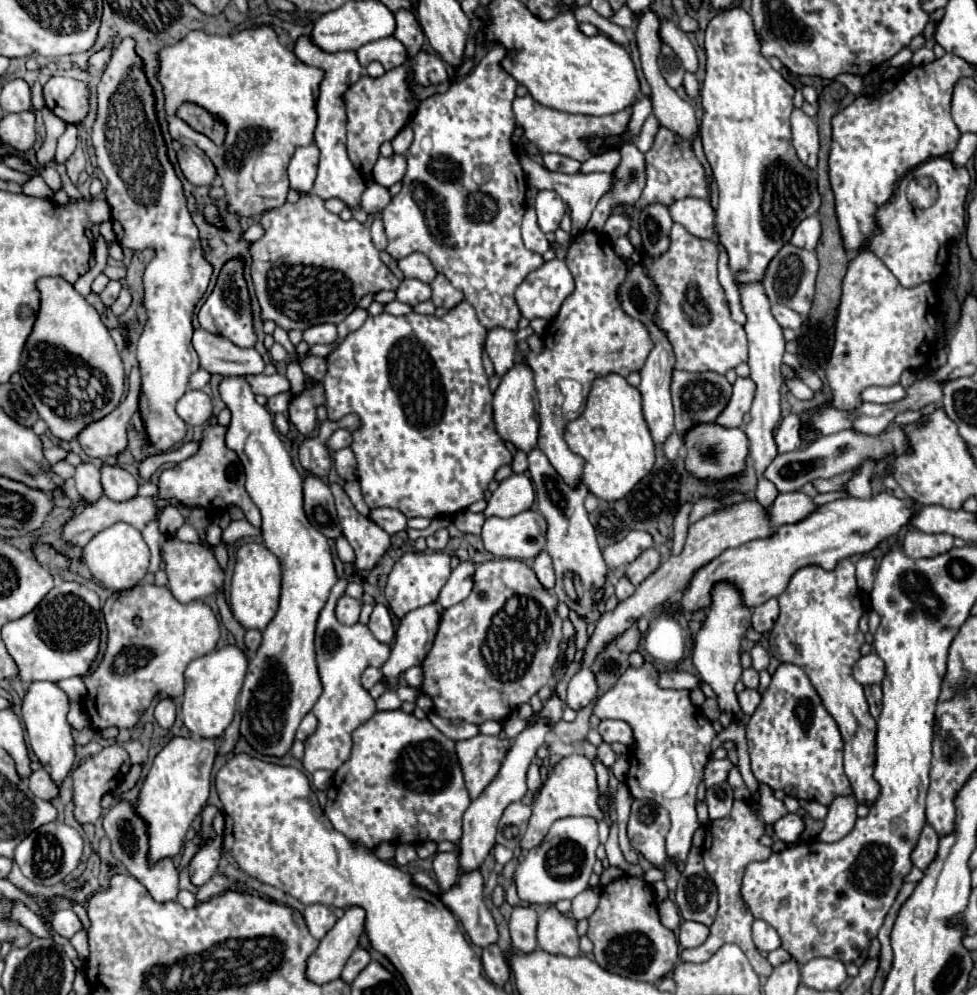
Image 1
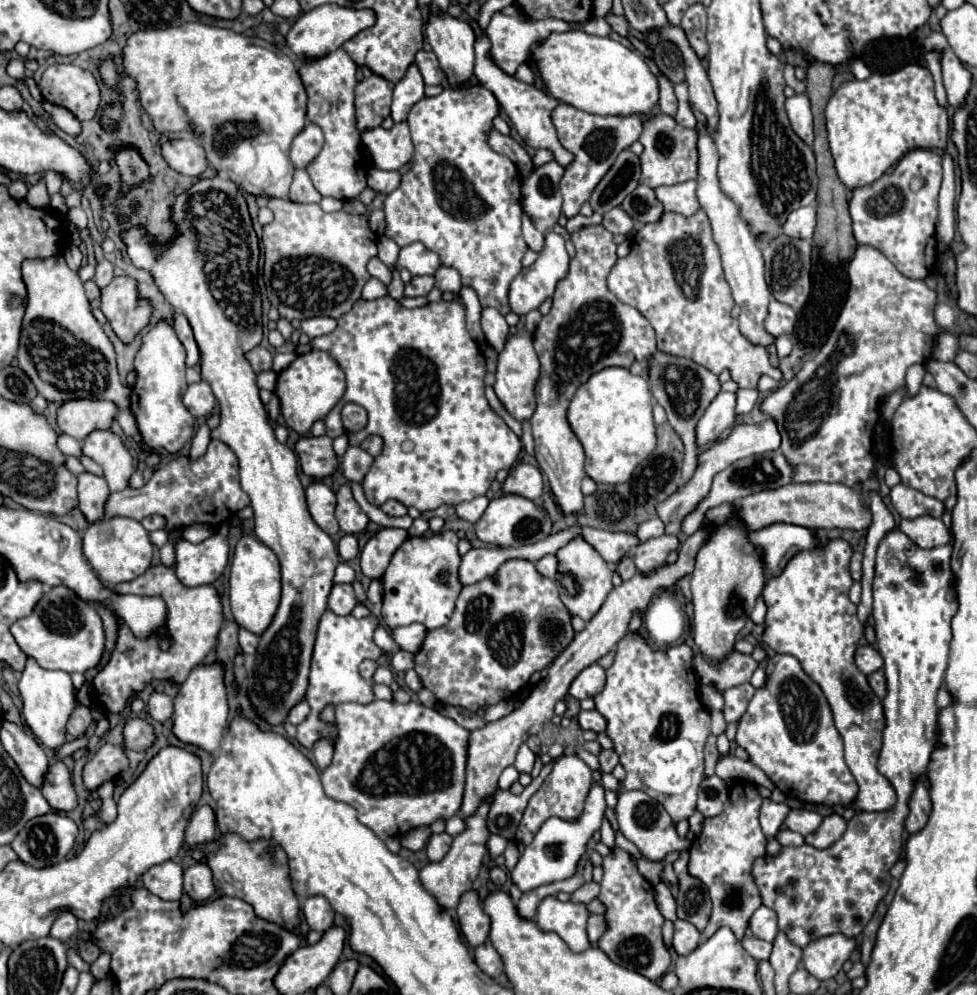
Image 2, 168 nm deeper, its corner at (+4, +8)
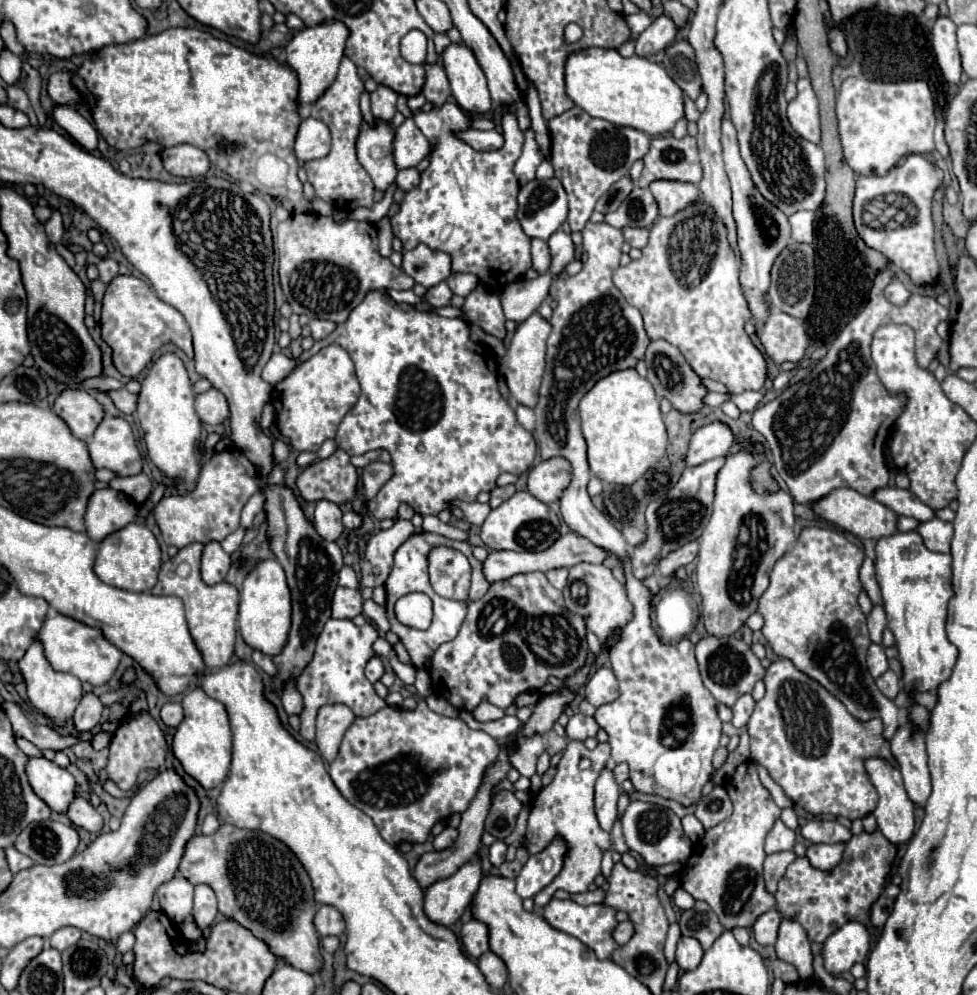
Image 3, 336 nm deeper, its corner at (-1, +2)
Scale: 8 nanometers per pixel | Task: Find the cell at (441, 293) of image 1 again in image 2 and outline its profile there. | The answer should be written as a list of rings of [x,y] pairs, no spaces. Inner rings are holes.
[[[441,266],[437,272],[435,272],[435,286],[443,292],[459,292],[461,290],[461,276],[455,268],[447,268],[447,266]]]

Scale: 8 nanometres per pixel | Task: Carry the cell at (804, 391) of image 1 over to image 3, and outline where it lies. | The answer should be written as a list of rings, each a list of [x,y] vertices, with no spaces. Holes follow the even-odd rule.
[[[696,202],[688,206],[688,210],[670,218],[658,218],[652,224],[650,240],[642,248],[642,256],[614,272],[614,286],[632,306],[640,310],[650,340],[662,338],[674,344],[700,378],[722,382],[730,394],[742,394],[746,390],[762,390],[768,364],[744,330],[752,312],[742,294],[738,272],[740,268],[732,248],[728,246],[724,224],[716,218],[716,214],[712,214],[710,206]]]

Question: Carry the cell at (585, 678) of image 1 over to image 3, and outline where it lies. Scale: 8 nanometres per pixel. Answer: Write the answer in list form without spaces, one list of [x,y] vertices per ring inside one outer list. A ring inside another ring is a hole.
[[[598,668],[586,682],[586,700],[592,706],[602,706],[618,698],[618,682],[610,668]]]

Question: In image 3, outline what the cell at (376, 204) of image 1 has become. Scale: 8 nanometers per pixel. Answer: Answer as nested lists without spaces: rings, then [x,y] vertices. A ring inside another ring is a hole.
[[[406,168],[406,170],[400,170],[394,184],[398,186],[398,190],[402,192],[408,192],[412,188],[416,188],[416,182],[420,180],[420,174],[416,172],[416,168]]]

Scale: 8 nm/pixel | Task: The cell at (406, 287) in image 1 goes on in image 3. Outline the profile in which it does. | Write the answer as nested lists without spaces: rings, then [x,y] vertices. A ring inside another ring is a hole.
[[[440,282],[432,288],[428,288],[424,294],[424,302],[428,302],[430,306],[448,306],[450,298],[452,298],[452,292],[448,290],[446,282]]]

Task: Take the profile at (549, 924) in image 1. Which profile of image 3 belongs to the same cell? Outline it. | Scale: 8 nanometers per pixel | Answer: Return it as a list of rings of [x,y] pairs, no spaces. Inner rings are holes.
[[[552,898],[544,910],[542,910],[542,918],[556,930],[564,932],[564,934],[570,934],[574,938],[578,938],[582,944],[586,944],[590,950],[594,950],[594,954],[604,960],[604,958],[610,958],[612,950],[618,946],[614,940],[612,940],[612,930],[616,926],[616,910],[612,910],[610,906],[604,906],[604,904],[592,904],[592,906],[580,906],[576,904],[574,900],[558,900],[558,898]]]

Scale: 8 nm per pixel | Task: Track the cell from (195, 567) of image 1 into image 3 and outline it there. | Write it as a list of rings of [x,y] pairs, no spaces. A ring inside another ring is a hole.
[[[208,542],[204,546],[204,552],[202,552],[202,568],[200,568],[200,574],[202,574],[202,580],[212,586],[212,584],[218,584],[218,582],[224,582],[228,570],[230,570],[230,556],[222,550],[222,546],[218,542]]]

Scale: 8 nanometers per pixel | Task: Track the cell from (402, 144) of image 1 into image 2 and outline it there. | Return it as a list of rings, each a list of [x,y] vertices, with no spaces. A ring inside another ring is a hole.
[[[409,66],[405,78],[395,84],[393,90],[393,106],[391,106],[391,116],[395,122],[403,122],[413,108],[415,102],[423,98],[423,78],[417,70],[417,66]]]

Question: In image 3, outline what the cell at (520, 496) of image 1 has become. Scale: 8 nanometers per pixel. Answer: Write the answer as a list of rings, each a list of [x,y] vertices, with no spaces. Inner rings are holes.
[[[550,458],[530,468],[528,472],[528,492],[544,504],[550,504],[560,498],[562,490],[570,482],[570,466],[564,458]]]

